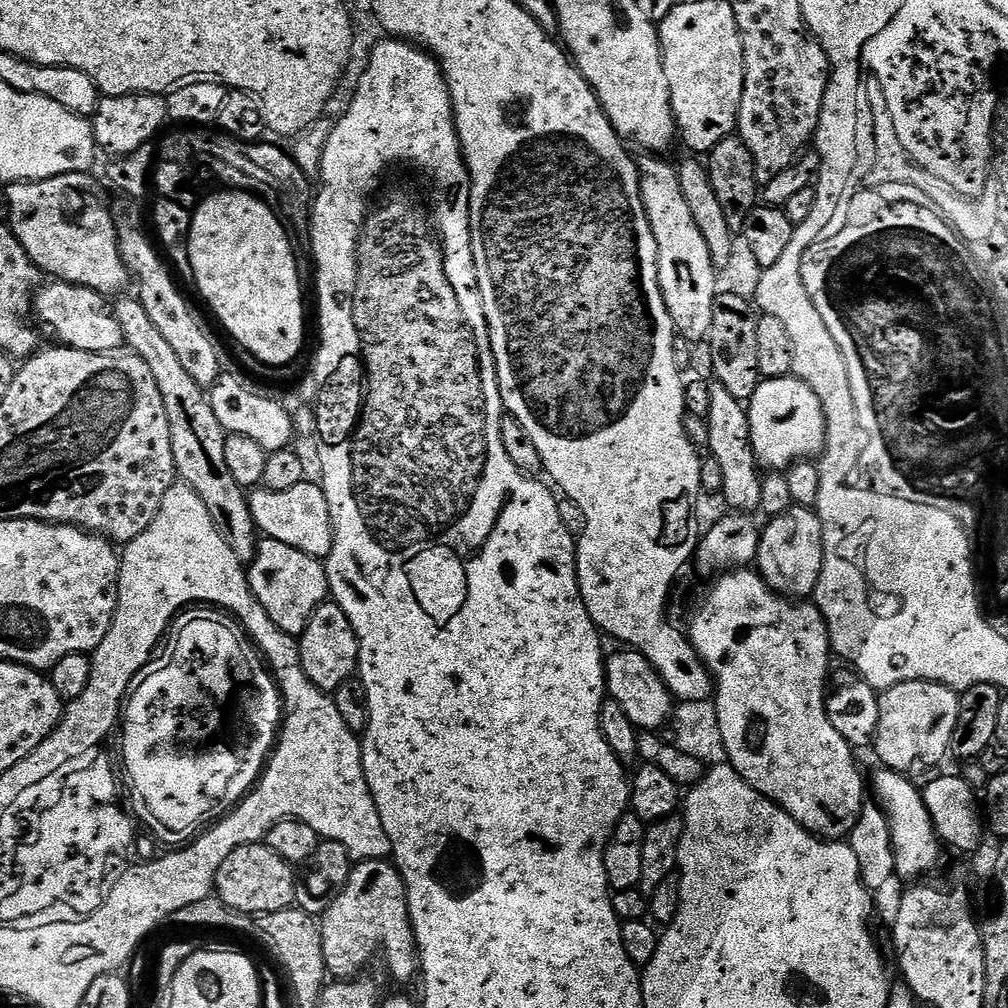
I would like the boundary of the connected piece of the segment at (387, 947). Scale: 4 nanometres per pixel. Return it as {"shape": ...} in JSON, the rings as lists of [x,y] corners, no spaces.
{"shape":[[[391,859],[361,860],[355,865],[338,898],[334,898],[331,906],[319,917],[320,937],[322,938],[322,954],[328,967],[327,975],[340,982],[347,982],[359,977],[360,972],[376,955],[384,955],[384,964],[388,972],[404,984],[418,972],[418,949],[416,935],[412,929],[412,916],[408,913],[408,887],[400,877],[400,871]]]}

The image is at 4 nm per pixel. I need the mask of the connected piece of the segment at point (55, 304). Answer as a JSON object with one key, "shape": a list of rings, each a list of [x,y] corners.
{"shape":[[[48,283],[34,297],[34,316],[60,339],[61,345],[87,352],[118,352],[125,347],[122,326],[118,326],[115,311],[101,293],[77,284]]]}

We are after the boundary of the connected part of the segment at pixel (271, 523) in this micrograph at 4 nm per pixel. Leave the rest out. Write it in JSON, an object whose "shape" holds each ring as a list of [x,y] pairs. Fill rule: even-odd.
{"shape":[[[303,483],[275,492],[260,486],[249,495],[248,505],[257,529],[267,539],[286,542],[286,546],[294,546],[294,550],[317,558],[327,558],[332,553],[332,519],[323,487]]]}

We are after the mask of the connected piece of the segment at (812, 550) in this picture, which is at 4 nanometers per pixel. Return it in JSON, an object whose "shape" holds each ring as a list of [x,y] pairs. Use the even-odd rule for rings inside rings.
{"shape":[[[793,506],[786,514],[771,517],[763,525],[754,564],[769,588],[789,598],[808,598],[815,593],[824,565],[823,528],[812,508]]]}

